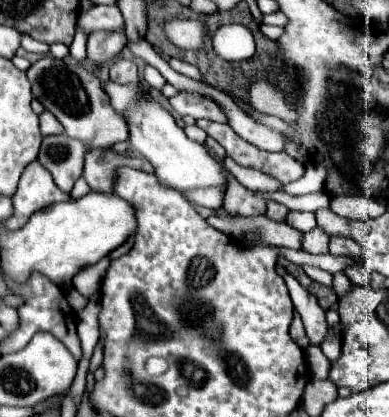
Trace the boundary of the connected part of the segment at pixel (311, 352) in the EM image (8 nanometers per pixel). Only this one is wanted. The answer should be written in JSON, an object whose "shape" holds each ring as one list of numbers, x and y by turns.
{"shape":[[309,346,305,350,305,360,309,364,309,370,311,370,312,377,317,379,327,379,331,364,329,360,323,356,321,348,319,346]]}

